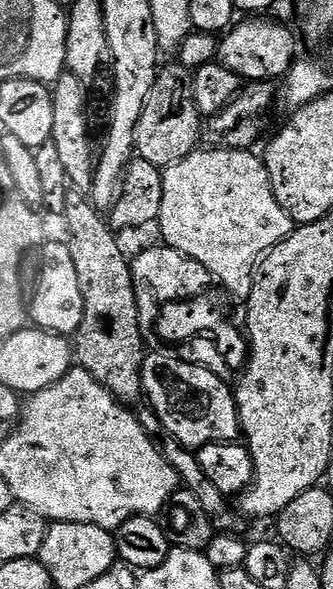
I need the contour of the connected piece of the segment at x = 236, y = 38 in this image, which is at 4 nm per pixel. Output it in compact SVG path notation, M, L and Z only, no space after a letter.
M256 16L251 20L244 21L248 22L242 23L241 26L239 24L233 25L223 35L222 41L224 43L221 46L219 43L218 46L220 65L225 66L245 83L272 82L283 79L298 57L298 51L296 51L297 35L295 33L292 35L285 23L269 20L264 16Z

